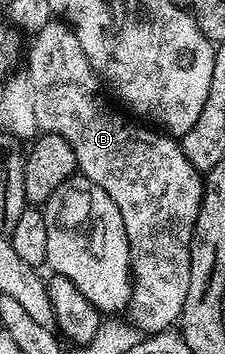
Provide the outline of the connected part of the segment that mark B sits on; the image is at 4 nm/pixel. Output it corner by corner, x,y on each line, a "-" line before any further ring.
63,20
46,22
41,29
34,31
32,38
35,39
32,42
30,39
25,58
25,66
27,62
31,69
25,78
29,83
33,112
37,115
37,124
42,133
59,134
69,142
75,153
78,173
97,184
97,188
104,190
109,200
117,204
117,212
121,212
125,236
131,249
129,322
144,335
162,334
170,331
182,316
182,305
189,287
190,244
202,204
204,179
200,171
189,164
182,145
174,137
146,125
134,126
117,111
107,107
106,100
99,98
101,79
98,74
87,74
89,60
85,54
79,54
81,40
71,42
73,33

